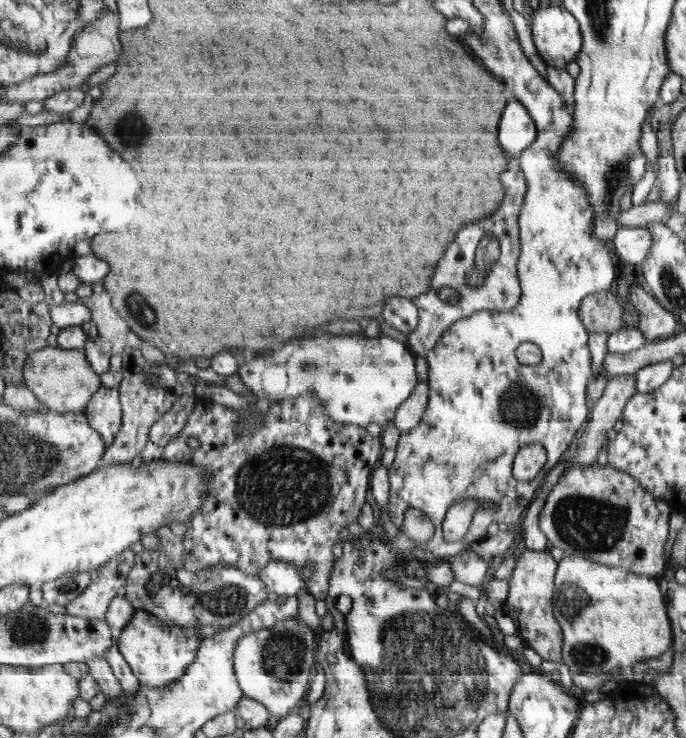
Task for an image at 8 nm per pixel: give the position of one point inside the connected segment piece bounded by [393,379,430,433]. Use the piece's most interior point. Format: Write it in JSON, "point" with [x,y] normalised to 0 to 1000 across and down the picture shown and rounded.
{"point":[596,562]}

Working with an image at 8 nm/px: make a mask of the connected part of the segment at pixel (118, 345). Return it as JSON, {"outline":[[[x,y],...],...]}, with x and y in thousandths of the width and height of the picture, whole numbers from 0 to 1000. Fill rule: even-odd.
{"outline":[[[152,379],[137,382],[133,390],[136,390],[136,401],[130,401],[136,423],[133,436],[140,443],[141,457],[147,462],[165,466],[162,478],[175,480],[184,467],[184,453],[191,446],[184,436],[175,436],[175,428],[162,412],[162,401],[152,390]]]}

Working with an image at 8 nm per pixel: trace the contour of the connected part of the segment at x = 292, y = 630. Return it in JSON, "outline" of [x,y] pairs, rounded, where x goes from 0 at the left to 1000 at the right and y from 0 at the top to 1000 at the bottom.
{"outline":[[[434,833],[407,841],[398,851],[360,856],[347,871],[341,900],[356,944],[383,954],[401,976],[429,966],[436,949],[450,938],[459,886],[462,854],[453,854]]]}

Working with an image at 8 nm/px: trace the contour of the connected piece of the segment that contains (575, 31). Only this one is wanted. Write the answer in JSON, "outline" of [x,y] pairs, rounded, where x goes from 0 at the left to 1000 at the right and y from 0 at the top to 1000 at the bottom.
{"outline":[[[813,1],[783,11],[774,35],[777,57],[794,87],[821,93],[848,70],[851,54],[845,30]]]}

